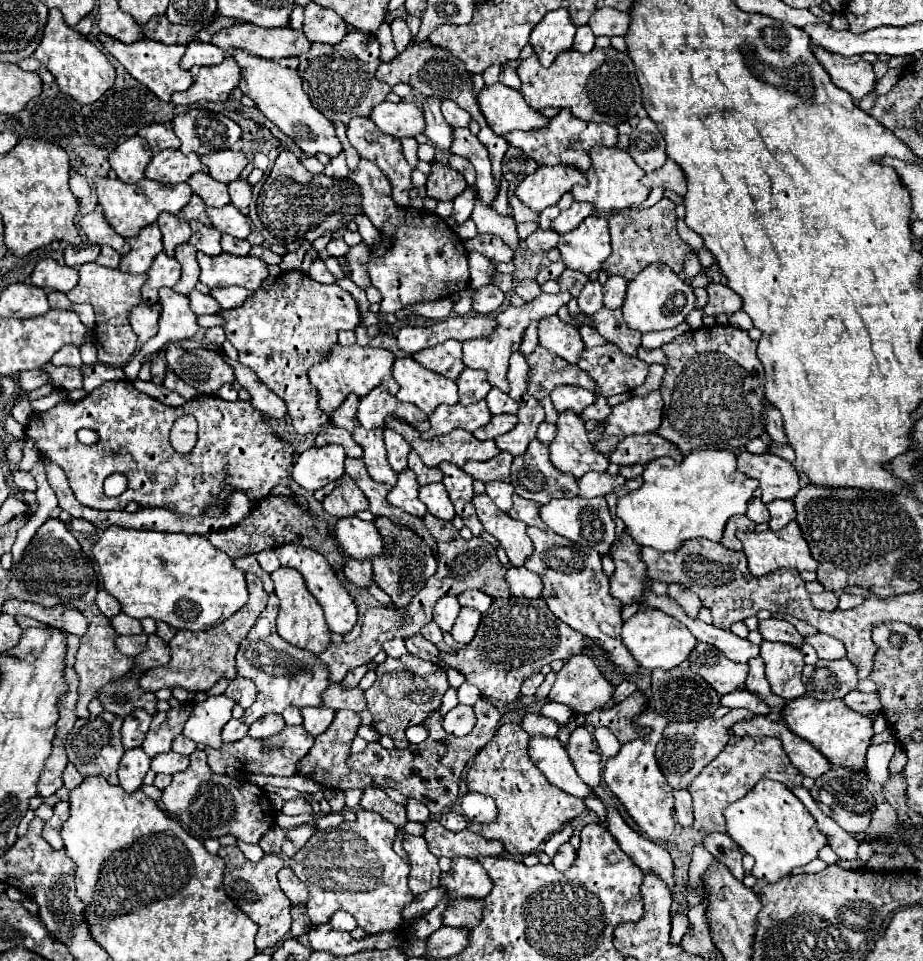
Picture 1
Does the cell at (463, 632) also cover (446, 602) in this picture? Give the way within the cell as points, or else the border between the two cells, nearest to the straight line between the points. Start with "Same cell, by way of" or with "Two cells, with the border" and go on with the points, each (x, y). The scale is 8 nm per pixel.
Two cells, with the border (450, 632), (453, 628), (455, 619), (457, 618), (457, 615), (459, 614), (459, 611), (462, 609), (462, 607)

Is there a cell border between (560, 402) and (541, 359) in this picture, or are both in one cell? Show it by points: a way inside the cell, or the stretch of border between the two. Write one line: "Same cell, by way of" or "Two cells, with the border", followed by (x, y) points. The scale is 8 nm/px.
Two cells, with the border (548, 396), (548, 394), (551, 391), (553, 391), (553, 389), (555, 389), (555, 387), (565, 385), (584, 387), (596, 392)

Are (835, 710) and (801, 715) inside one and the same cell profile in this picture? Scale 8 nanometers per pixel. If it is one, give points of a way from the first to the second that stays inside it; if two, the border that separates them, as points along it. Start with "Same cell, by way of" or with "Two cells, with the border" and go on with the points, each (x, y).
Same cell, by way of (822, 710), (801, 713)

